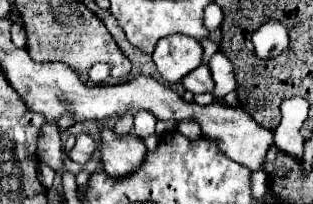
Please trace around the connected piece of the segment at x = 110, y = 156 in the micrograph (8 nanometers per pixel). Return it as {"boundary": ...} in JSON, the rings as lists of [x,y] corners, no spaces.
{"boundary":[[[113,129],[101,131],[101,159],[105,165],[105,173],[113,179],[121,179],[131,175],[145,163],[147,147],[135,135],[117,137]]]}

